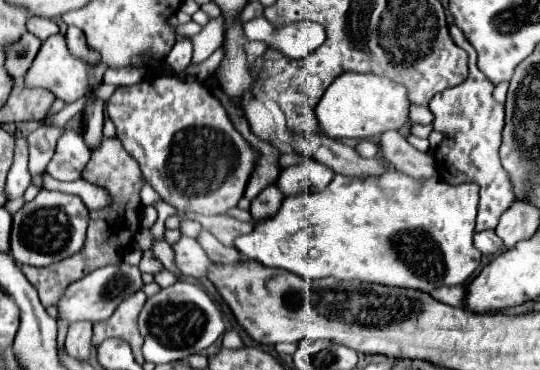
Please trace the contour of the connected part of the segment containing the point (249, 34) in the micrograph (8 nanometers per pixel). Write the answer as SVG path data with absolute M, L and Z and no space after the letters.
M259 16L245 22L243 32L249 42L265 42L293 60L305 58L325 42L325 28L317 22L291 22L285 26L275 26L265 16Z

